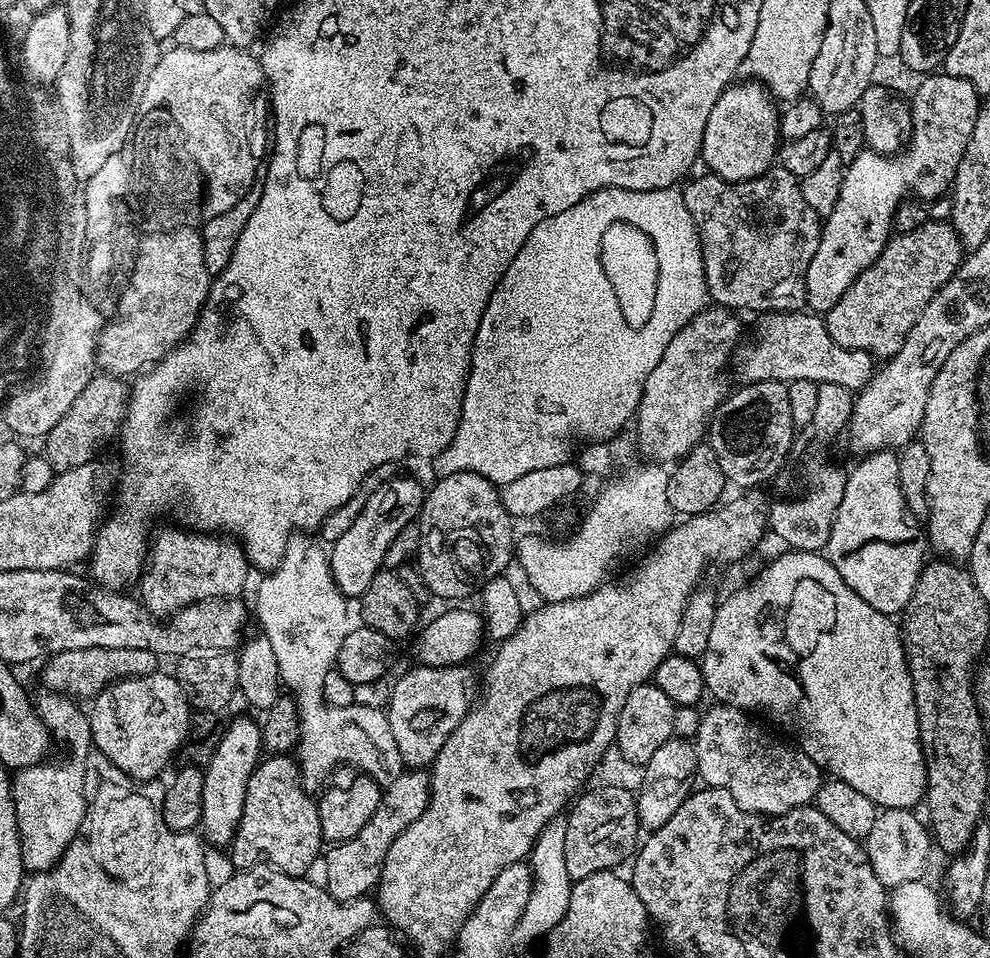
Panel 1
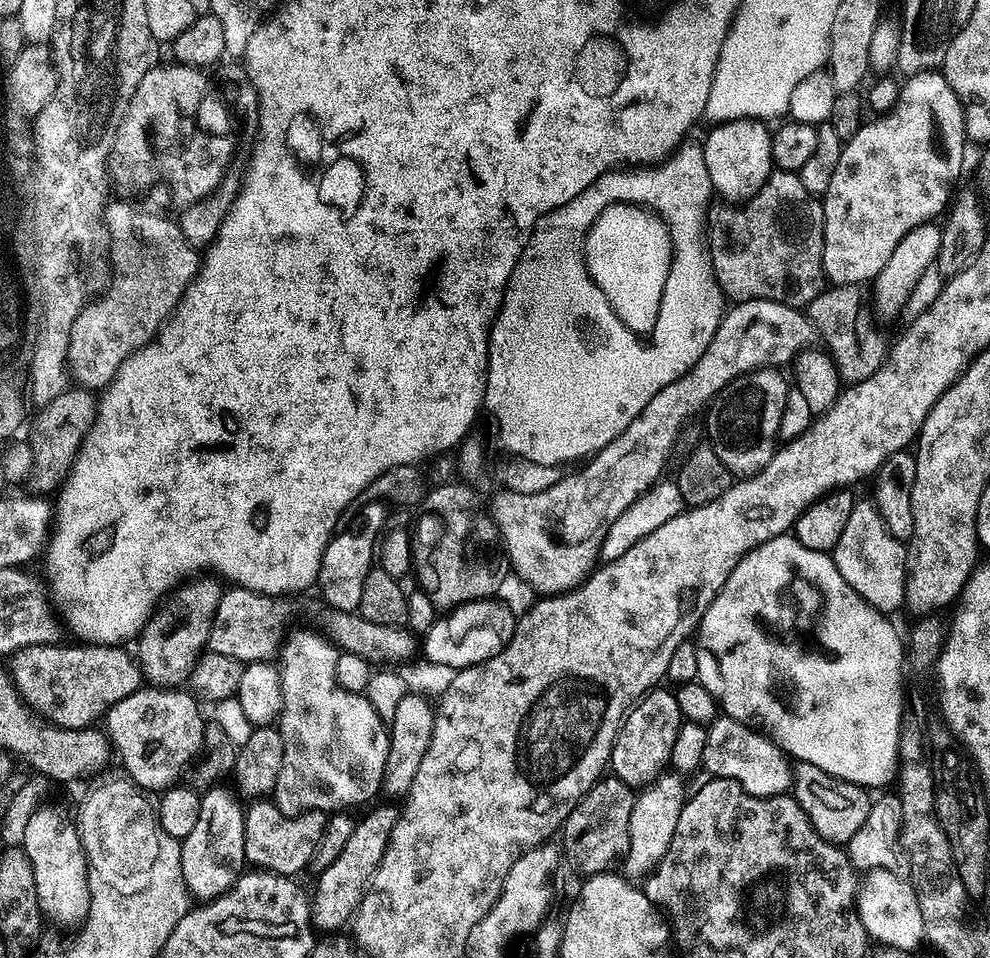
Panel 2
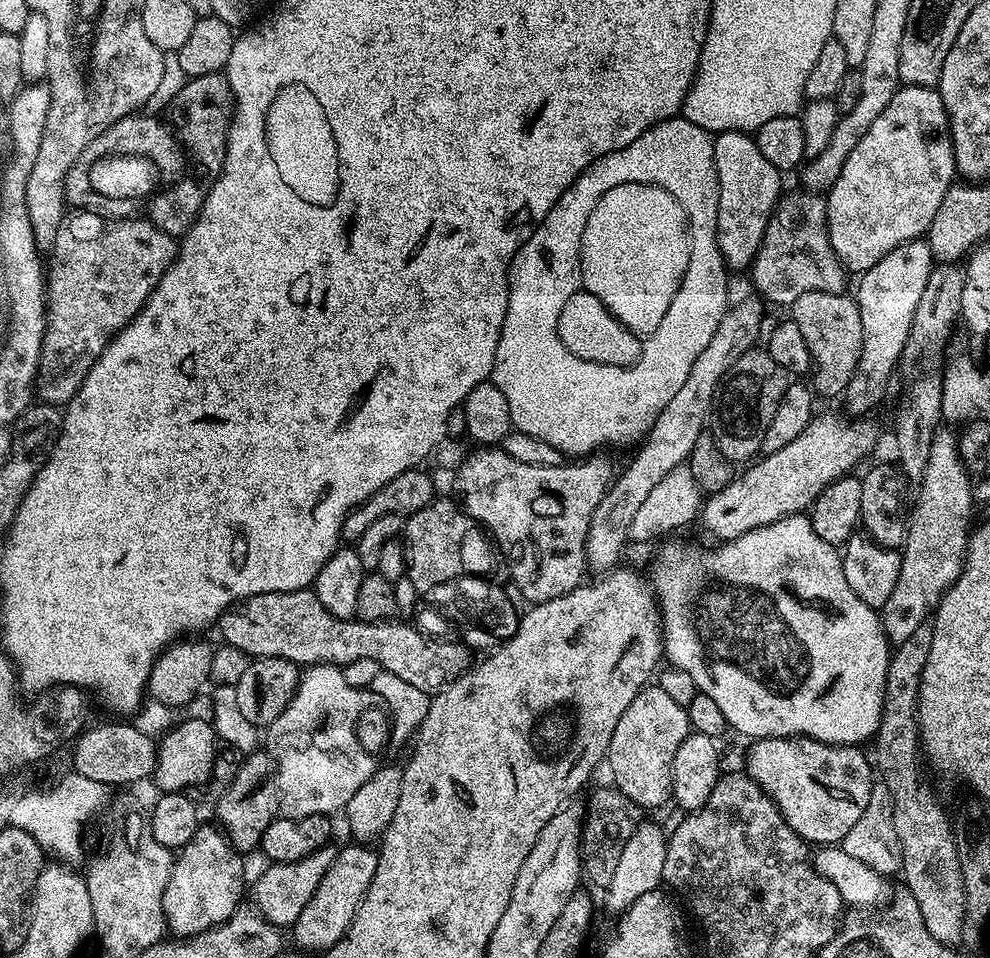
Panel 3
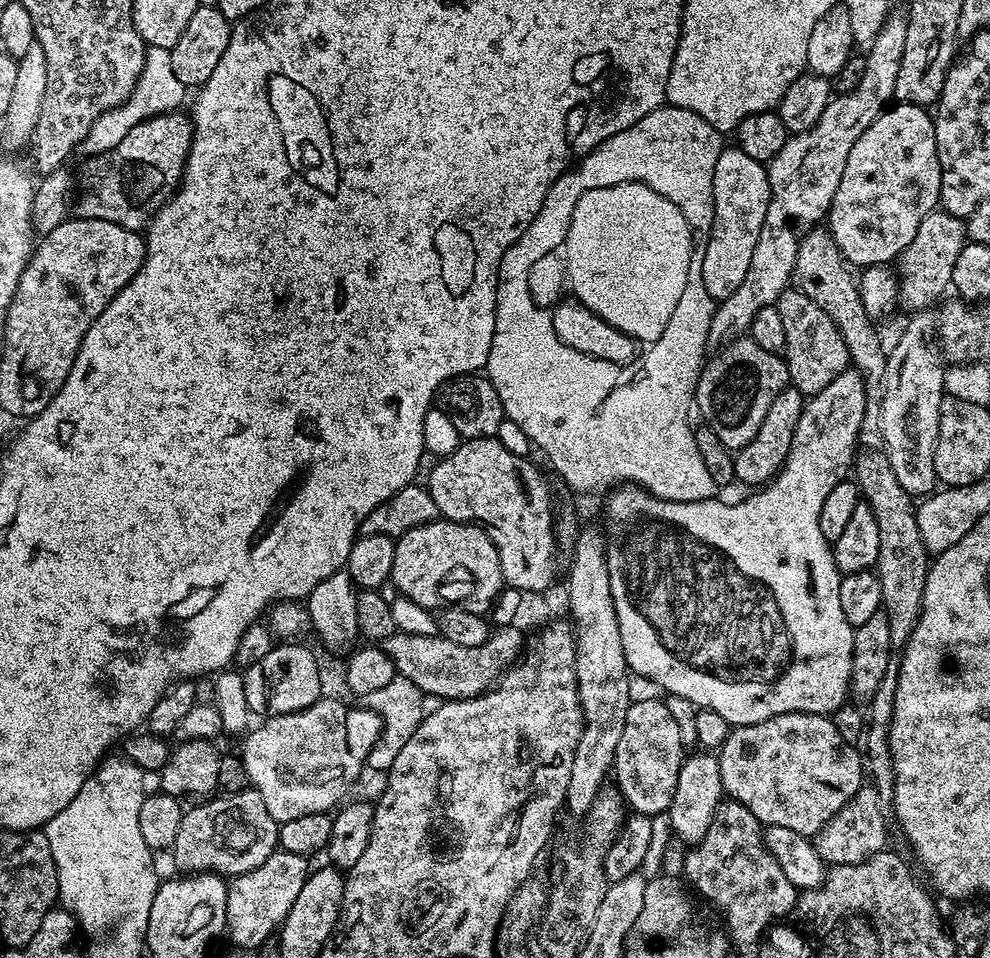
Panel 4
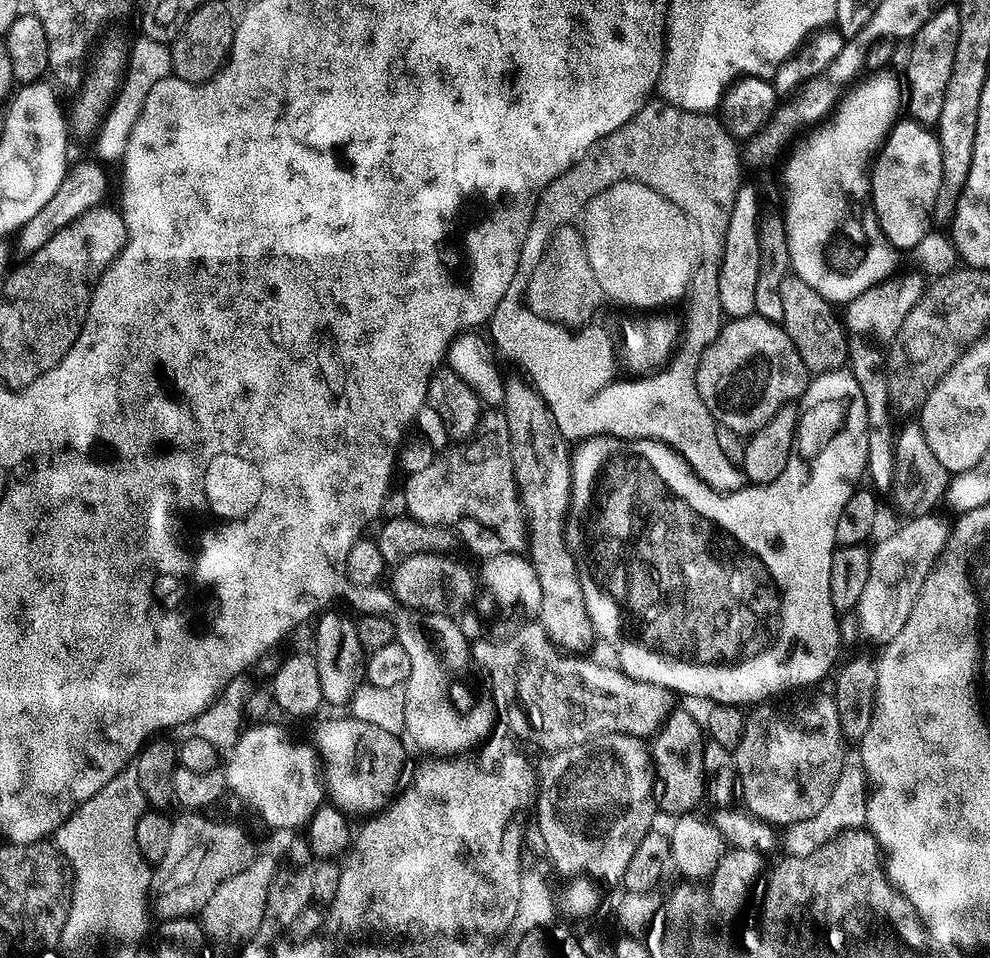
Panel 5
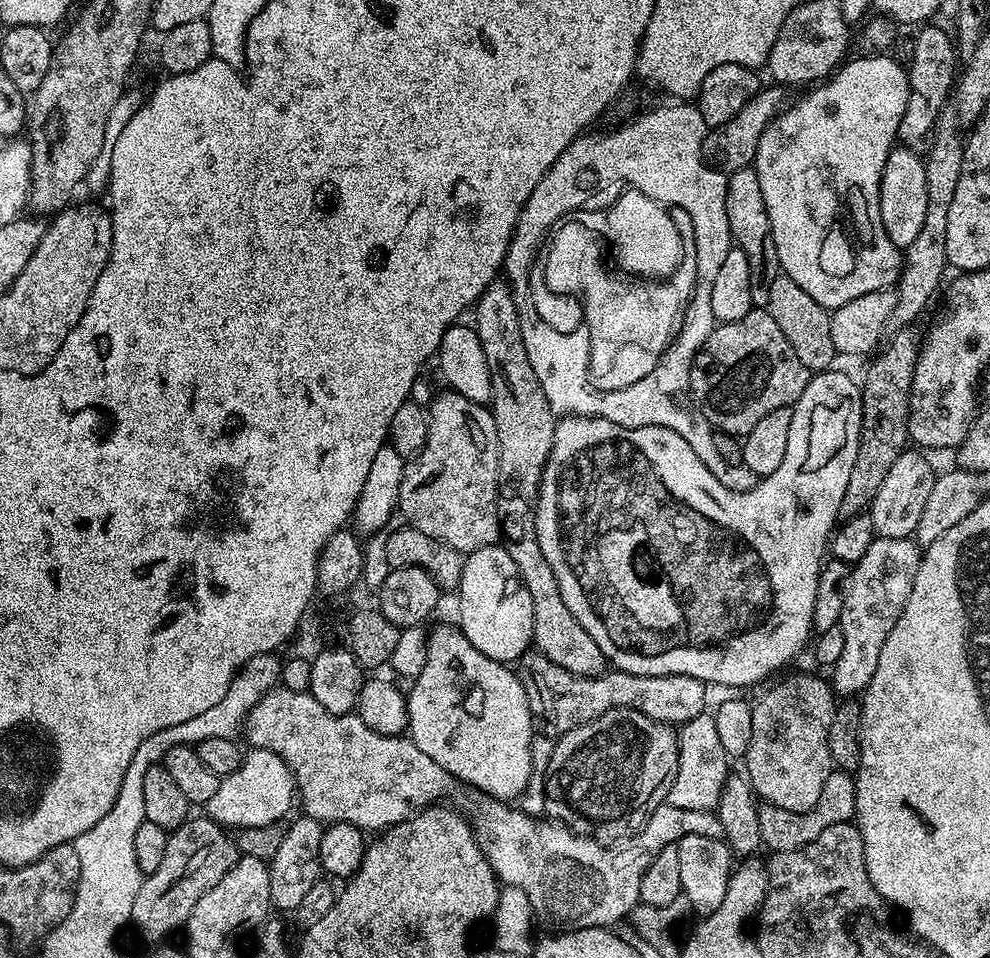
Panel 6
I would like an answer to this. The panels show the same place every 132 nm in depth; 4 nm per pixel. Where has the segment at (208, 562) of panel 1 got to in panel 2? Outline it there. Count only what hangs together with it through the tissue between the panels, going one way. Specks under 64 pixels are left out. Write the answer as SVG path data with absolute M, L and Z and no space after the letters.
M196 578L177 587L157 607L148 625L140 631L134 655L143 679L158 688L176 688L191 677L198 658L210 644L212 619L218 610L222 584L216 578Z

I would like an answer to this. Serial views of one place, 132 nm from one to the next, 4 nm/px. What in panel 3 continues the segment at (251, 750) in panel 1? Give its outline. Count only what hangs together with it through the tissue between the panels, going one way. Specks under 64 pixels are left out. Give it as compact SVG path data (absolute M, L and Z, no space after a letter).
M201 827L197 836L179 849L172 865L170 882L166 882L164 895L164 922L167 931L176 938L191 938L210 930L216 924L225 924L229 918L241 907L240 895L245 895L246 880L244 884L244 864L241 853L237 852L228 842L219 827Z

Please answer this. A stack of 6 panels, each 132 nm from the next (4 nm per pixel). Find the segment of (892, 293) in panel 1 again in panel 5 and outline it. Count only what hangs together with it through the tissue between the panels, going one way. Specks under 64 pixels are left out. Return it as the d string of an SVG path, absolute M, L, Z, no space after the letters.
M794 274L785 276L780 283L780 297L782 298L782 327L784 333L790 338L790 342L794 346L798 358L804 363L805 369L812 374L843 369L848 353L846 332L843 327L838 328L836 318L832 314L834 312L833 305L824 300L822 294L818 294L818 290L814 290L814 286L806 286L806 282L802 282L802 278L798 278Z

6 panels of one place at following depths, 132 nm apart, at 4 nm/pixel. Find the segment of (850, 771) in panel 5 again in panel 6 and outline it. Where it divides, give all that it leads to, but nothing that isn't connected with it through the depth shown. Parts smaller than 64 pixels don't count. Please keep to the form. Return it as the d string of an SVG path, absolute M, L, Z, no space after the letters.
M833 770L830 778L826 778L826 786L822 786L822 794L818 798L818 802L814 802L814 806L805 812L795 812L794 810L782 810L778 806L764 802L759 805L758 825L761 830L761 842L765 849L769 848L769 853L789 852L790 850L798 850L805 848L810 842L814 842L814 838L818 838L818 834L822 834L822 830L830 830L830 826L835 824L847 824L856 815L856 782L853 773L843 770Z

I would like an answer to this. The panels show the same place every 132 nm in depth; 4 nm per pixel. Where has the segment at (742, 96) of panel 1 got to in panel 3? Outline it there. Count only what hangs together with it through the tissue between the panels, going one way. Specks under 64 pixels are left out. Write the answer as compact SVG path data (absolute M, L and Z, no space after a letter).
M722 132L713 139L718 174L718 226L716 241L720 256L729 269L747 269L758 254L772 210L781 195L782 174L758 150L755 139L746 132Z

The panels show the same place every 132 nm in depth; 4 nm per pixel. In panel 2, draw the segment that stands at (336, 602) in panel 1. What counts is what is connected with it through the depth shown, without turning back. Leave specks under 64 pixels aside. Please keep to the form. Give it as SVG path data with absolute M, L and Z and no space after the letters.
M319 631L312 632L296 632L287 639L282 648L282 657L284 656L284 664L280 668L280 681L282 682L282 698L284 705L280 711L278 727L280 729L280 737L282 738L282 770L278 774L278 782L274 793L274 803L278 810L282 810L282 814L287 816L301 816L304 812L323 812L325 814L335 813L337 810L351 809L351 804L364 804L367 800L372 800L382 792L384 783L384 771L386 770L386 754L388 753L389 729L386 727L385 721L381 720L379 714L376 713L374 706L368 701L366 695L351 692L336 681L336 663L340 657L336 645L328 643Z

